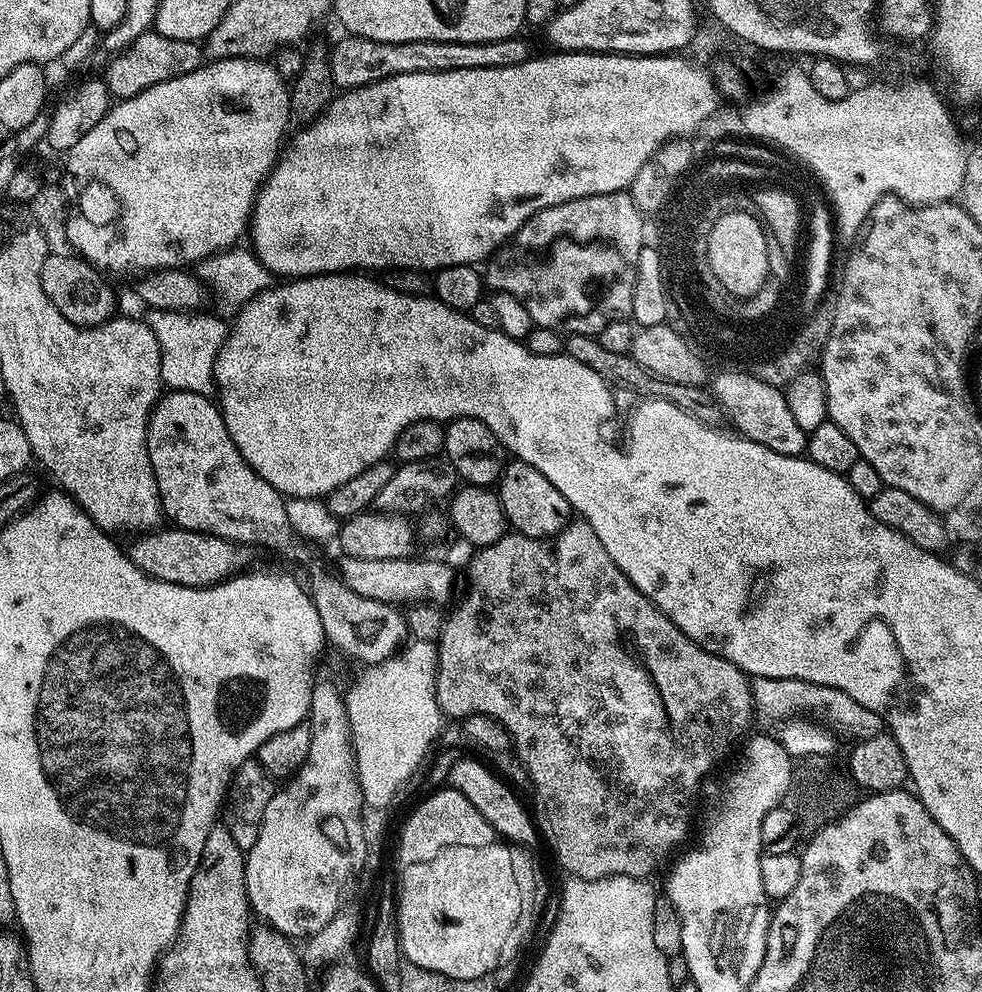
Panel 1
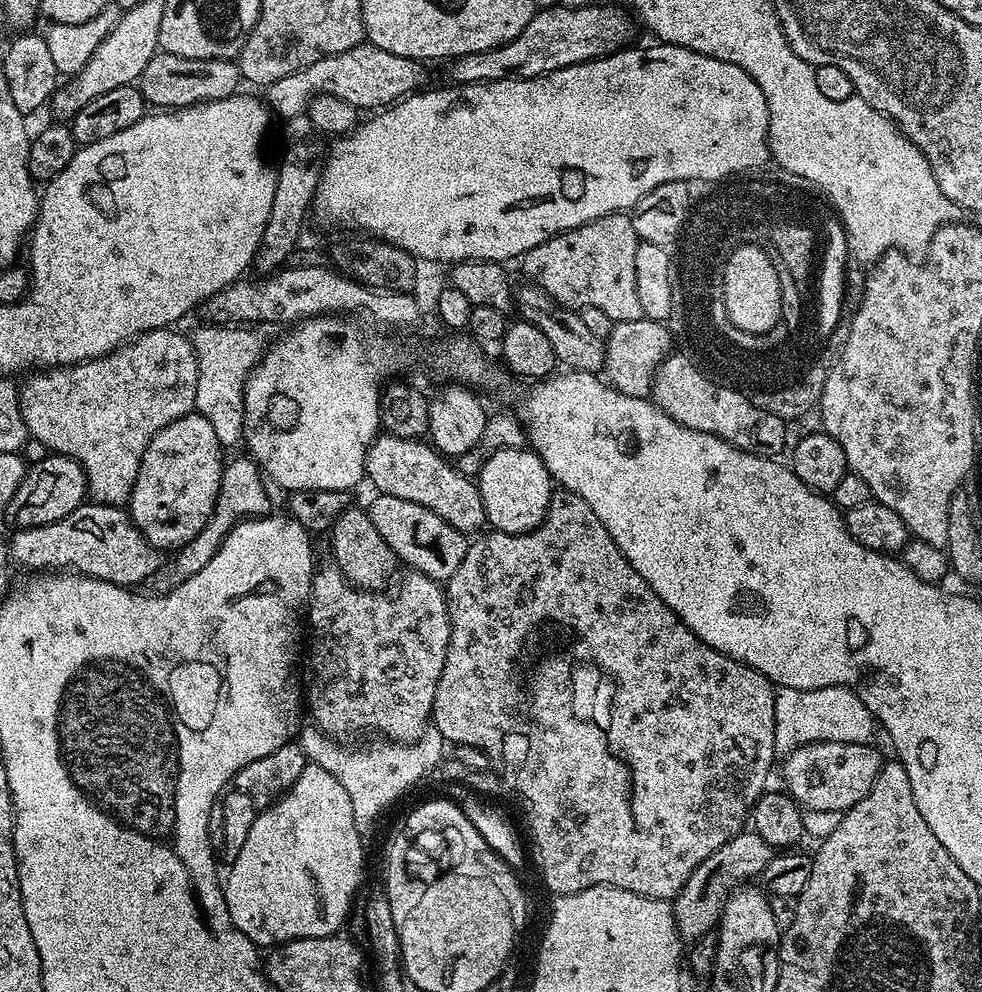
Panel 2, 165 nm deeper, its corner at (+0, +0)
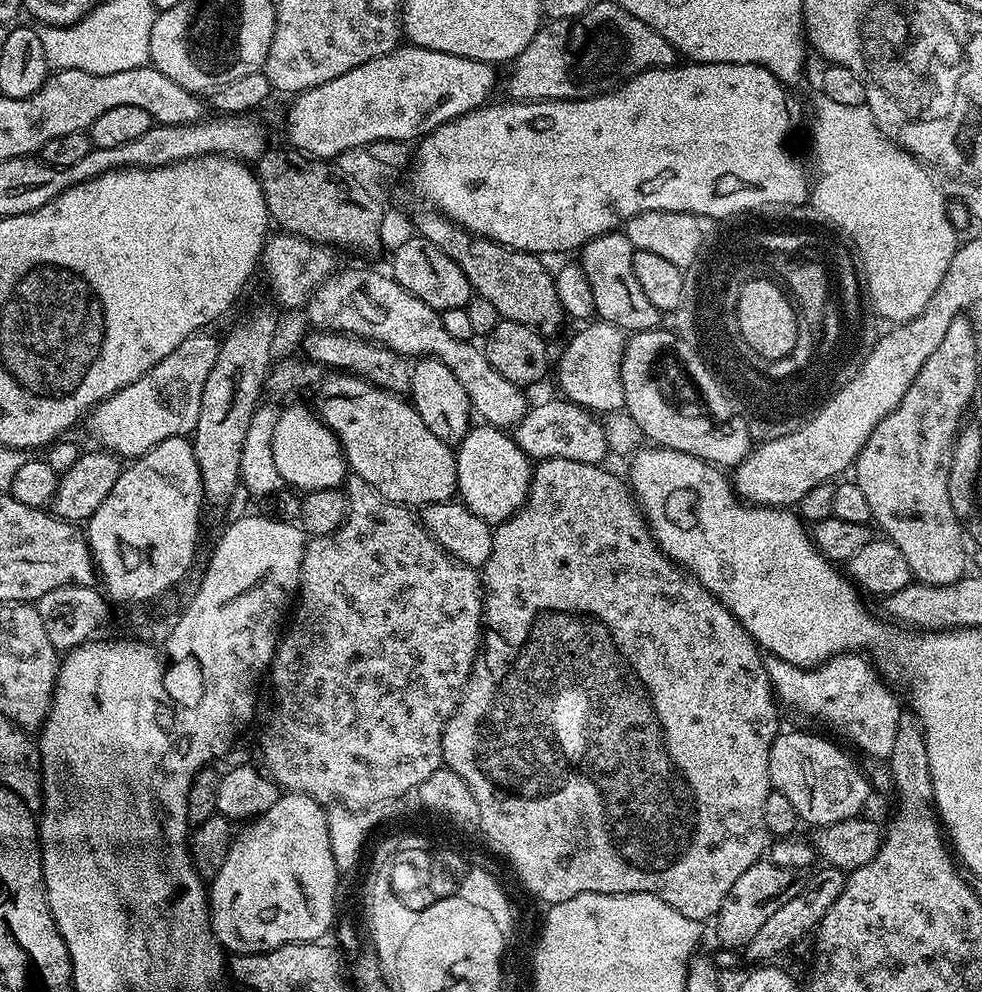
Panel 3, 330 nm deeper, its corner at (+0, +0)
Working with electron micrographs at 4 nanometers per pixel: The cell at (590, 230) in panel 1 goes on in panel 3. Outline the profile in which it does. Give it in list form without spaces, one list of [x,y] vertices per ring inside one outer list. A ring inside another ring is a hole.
[[[617,230],[594,237],[578,252],[578,263],[590,282],[590,290],[594,290],[596,316],[617,324],[628,334],[645,332],[662,324],[662,313],[654,307],[650,298],[646,298],[642,286],[638,286],[638,278],[634,278],[633,251],[630,238]]]

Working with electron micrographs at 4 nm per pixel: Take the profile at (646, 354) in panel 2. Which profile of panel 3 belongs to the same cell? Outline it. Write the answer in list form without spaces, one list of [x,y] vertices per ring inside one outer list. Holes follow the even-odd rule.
[[[599,318],[585,323],[581,332],[572,336],[572,341],[560,356],[560,365],[555,365],[554,376],[560,383],[563,399],[571,404],[579,404],[593,414],[618,412],[624,407],[622,390],[622,358],[626,333],[617,324]]]

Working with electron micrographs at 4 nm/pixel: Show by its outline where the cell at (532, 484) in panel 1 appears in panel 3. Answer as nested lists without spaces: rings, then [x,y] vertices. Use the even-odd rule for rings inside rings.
[[[487,422],[479,426],[469,428],[464,441],[455,449],[456,491],[459,499],[471,512],[478,514],[478,518],[482,518],[486,523],[495,526],[511,518],[527,502],[534,464],[507,431],[494,428]]]

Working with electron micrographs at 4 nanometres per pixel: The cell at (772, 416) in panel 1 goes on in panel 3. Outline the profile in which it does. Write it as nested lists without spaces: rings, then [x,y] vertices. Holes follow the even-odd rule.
[[[667,326],[634,332],[627,337],[622,358],[623,411],[630,414],[641,437],[648,439],[649,436],[653,445],[690,454],[708,464],[715,464],[721,470],[735,469],[751,454],[754,447],[754,435],[747,419],[737,418],[719,423],[707,415],[699,416],[695,411],[680,416],[680,412],[672,412],[672,408],[664,404],[664,396],[656,392],[656,384],[652,384],[648,368],[652,368],[652,356],[656,356],[656,348],[660,348],[660,344],[668,344],[668,340],[678,339],[677,333]]]

